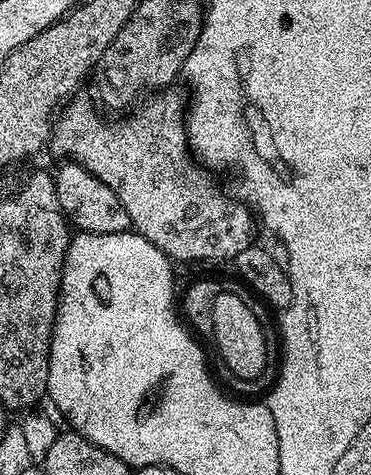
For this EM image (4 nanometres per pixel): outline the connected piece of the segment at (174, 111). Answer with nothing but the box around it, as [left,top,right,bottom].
[49,91,252,261]

